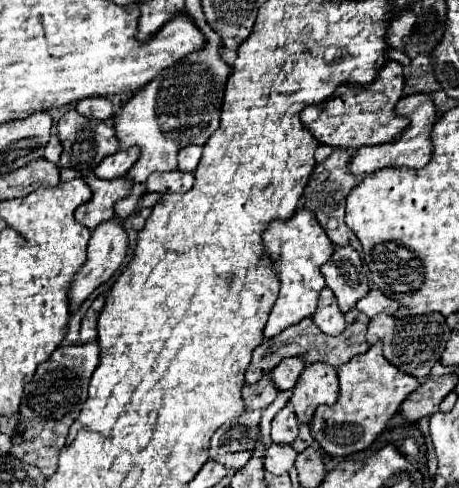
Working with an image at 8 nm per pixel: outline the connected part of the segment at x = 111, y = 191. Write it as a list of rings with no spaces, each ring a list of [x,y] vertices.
[[[95,176],[85,180],[93,190],[93,198],[75,210],[75,220],[89,230],[95,230],[101,222],[113,218],[113,204],[131,194],[131,182],[127,178],[101,180]]]

